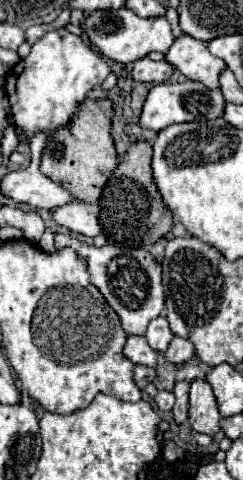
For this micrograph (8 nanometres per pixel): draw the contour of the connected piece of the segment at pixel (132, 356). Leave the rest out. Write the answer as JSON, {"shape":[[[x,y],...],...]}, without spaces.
{"shape":[[[129,336],[123,354],[133,362],[133,364],[143,364],[143,366],[157,366],[157,352],[147,344],[145,336]]]}

